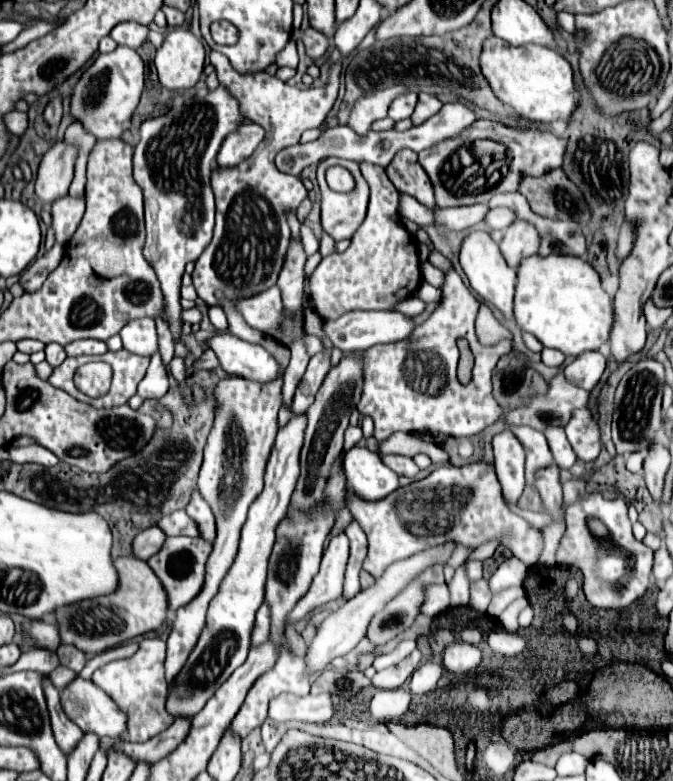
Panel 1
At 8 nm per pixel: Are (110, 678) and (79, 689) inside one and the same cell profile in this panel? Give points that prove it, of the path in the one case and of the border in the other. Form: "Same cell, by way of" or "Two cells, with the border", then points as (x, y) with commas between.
Two cells, with the border (91, 679), (98, 688), (101, 688), (114, 700), (122, 712), (128, 715), (127, 734), (117, 739)

